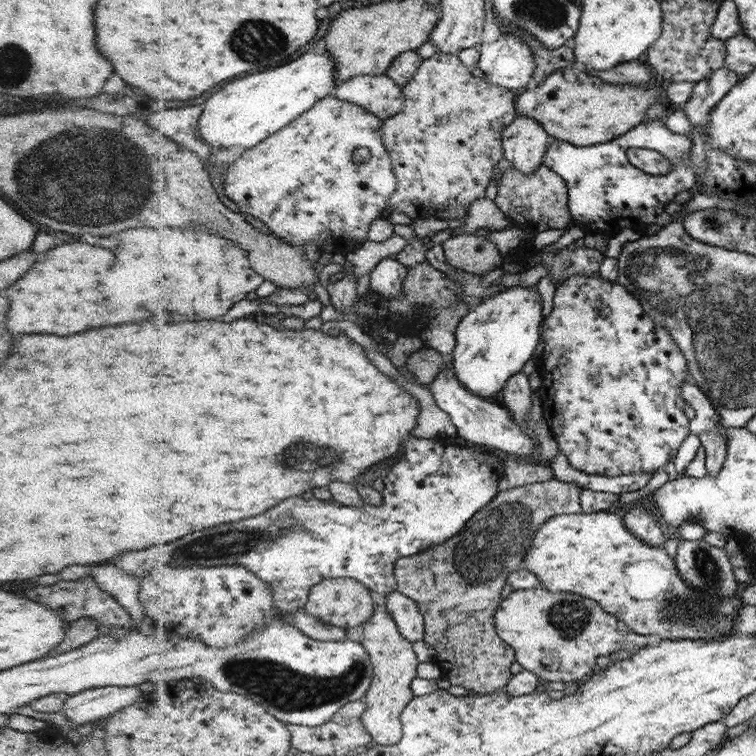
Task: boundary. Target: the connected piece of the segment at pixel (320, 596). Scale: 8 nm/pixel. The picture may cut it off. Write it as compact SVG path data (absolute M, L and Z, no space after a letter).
M328 578L312 589L306 611L310 612L326 623L334 626L352 628L352 626L364 626L374 616L378 604L378 595L364 582L356 578Z

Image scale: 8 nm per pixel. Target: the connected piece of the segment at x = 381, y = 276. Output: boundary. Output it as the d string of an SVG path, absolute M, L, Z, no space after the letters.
M397 256L384 258L370 273L370 288L382 292L386 298L400 300L404 298L404 282L408 268Z

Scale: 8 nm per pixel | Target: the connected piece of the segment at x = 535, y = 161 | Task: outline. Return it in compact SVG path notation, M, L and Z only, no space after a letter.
M520 116L504 129L504 158L524 174L536 172L548 149L548 132L534 118Z

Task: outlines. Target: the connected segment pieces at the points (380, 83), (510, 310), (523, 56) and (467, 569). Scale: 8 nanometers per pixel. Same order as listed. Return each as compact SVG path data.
M366 74L341 83L334 96L364 106L372 114L389 119L404 111L404 86L390 78Z
M518 286L508 287L486 300L474 302L455 330L455 348L449 358L454 364L453 373L456 380L462 382L462 386L466 386L468 392L472 392L474 396L494 401L494 396L502 392L512 374L520 373L534 355L542 333L542 308L542 298L538 288Z
M504 32L498 40L482 44L477 66L488 82L512 90L527 86L536 62L520 33Z
M556 478L502 490L496 494L495 500L488 502L467 522L462 532L444 543L397 562L399 590L416 601L424 620L424 641L436 650L432 661L442 668L442 677L448 678L452 685L462 686L469 693L488 695L502 691L510 682L510 666L514 662L515 650L504 642L495 626L495 612L503 600L502 591L510 574L522 568L527 552L534 543L535 533L548 520L561 514L581 513L583 490L579 485Z

